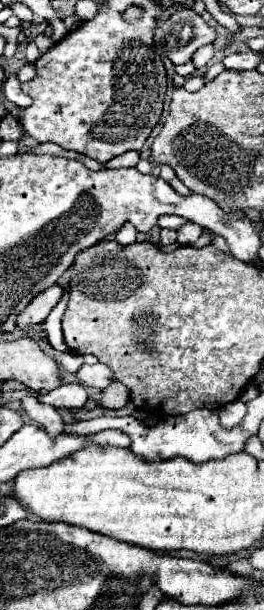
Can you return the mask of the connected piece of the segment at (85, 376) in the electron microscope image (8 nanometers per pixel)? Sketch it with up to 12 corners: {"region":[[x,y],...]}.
{"region":[[102,362],[84,364],[76,382],[104,390],[112,382],[112,370]]}

